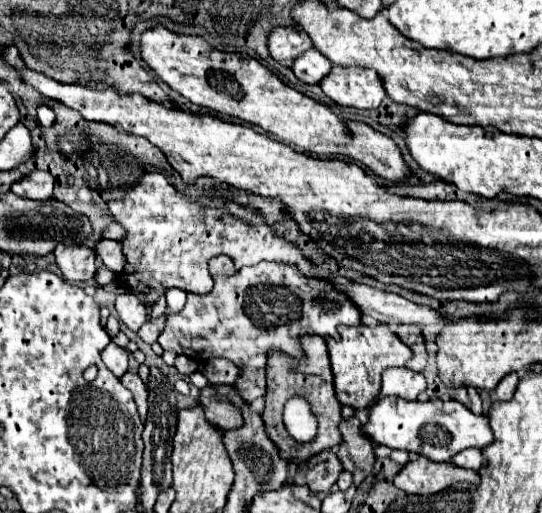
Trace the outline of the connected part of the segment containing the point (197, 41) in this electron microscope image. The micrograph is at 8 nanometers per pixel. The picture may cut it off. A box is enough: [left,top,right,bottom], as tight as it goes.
[140,24,346,154]

